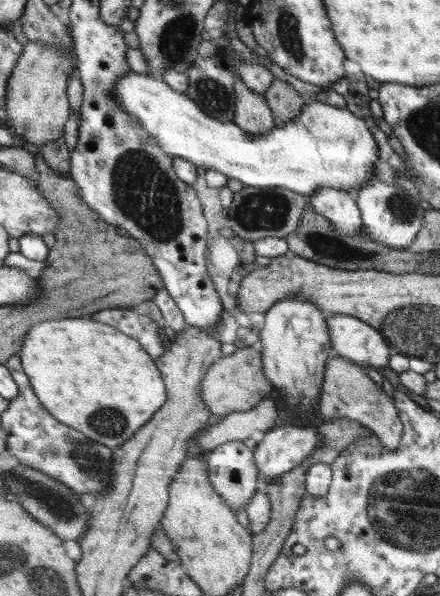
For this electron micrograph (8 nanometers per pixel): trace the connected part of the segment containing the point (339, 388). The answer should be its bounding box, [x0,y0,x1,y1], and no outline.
[320,354,403,450]

